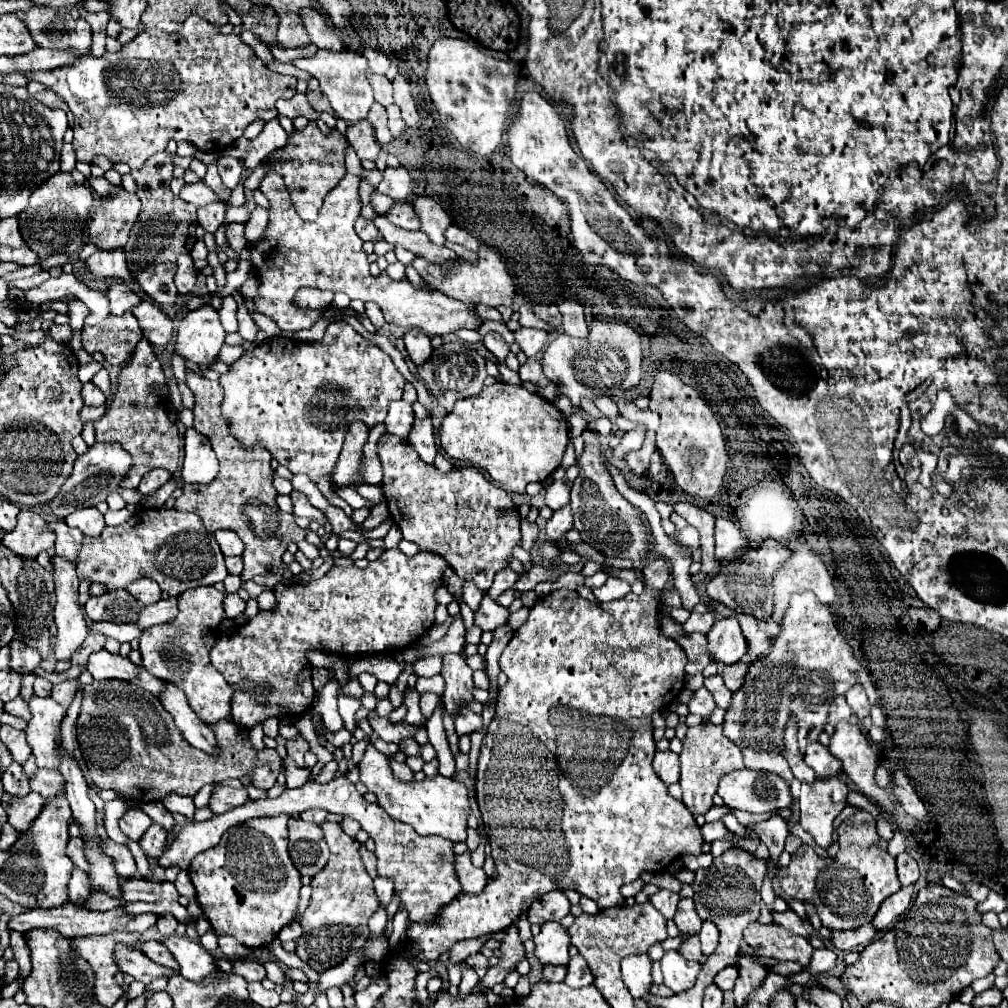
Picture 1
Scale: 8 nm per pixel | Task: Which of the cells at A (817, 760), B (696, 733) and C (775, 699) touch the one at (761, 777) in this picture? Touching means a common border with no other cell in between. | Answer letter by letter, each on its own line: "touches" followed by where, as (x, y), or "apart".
A: apart
B: touches (724, 775)
C: touches (770, 772)

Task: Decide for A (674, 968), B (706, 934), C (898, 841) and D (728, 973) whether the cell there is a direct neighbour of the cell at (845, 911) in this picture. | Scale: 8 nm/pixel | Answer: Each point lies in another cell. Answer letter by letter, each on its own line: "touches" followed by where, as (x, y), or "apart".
A: apart
B: apart
C: touches (888, 851)
D: apart

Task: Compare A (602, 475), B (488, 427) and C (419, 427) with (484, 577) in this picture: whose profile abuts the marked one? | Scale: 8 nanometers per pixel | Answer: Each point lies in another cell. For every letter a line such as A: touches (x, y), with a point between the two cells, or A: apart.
A: apart
B: touches (499, 485)
C: touches (418, 453)

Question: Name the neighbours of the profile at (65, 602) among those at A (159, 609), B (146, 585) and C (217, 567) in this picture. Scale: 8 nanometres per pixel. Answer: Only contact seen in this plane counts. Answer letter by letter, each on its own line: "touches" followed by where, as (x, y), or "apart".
A: apart
B: apart
C: touches (76, 571)

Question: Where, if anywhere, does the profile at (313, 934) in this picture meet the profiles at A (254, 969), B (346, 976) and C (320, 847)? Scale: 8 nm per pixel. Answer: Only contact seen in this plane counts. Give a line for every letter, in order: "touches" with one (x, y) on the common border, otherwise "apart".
A: apart
B: touches (341, 962)
C: touches (328, 850)

